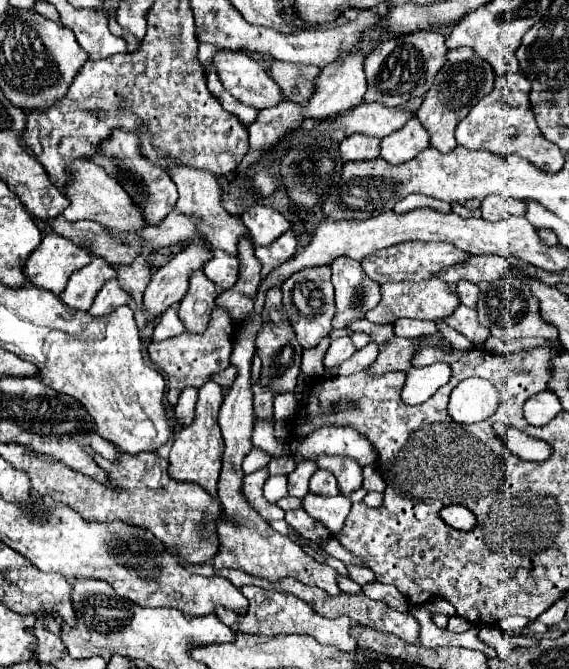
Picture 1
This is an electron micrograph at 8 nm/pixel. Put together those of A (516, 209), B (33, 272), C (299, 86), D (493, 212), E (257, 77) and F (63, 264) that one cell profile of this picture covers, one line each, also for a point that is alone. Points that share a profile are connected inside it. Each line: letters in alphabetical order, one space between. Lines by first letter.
A D
B F
C
E

